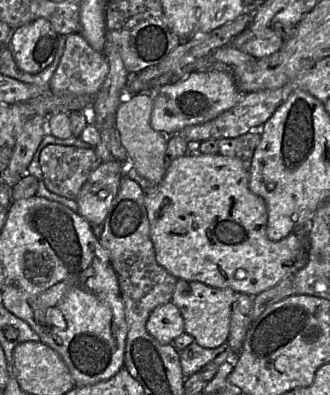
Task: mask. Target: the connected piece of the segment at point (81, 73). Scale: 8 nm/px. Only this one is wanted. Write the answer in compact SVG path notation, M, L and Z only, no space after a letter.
M70 33L49 87L52 93L96 94L108 71L104 53L95 51L80 33Z

